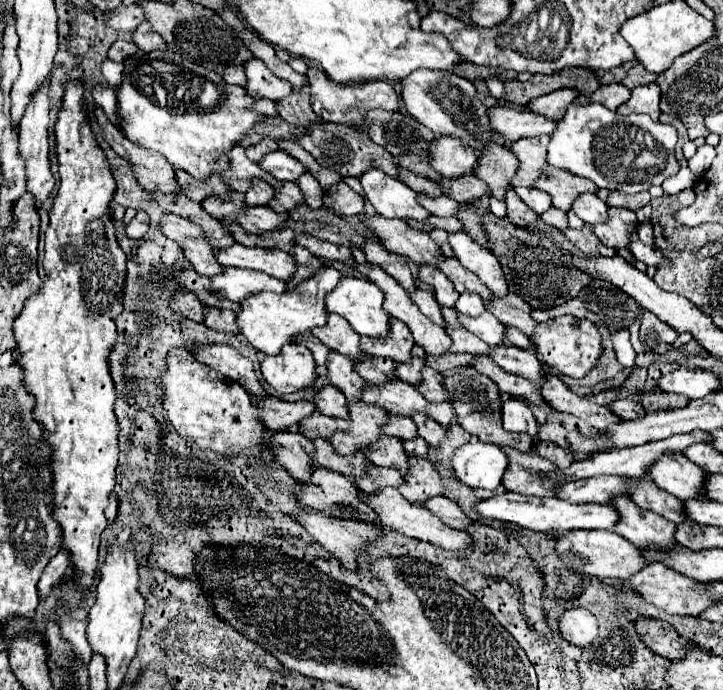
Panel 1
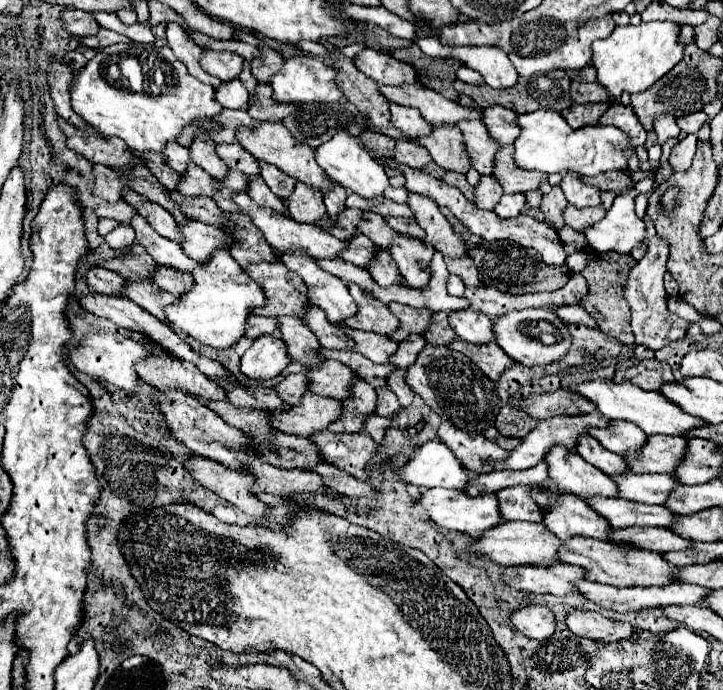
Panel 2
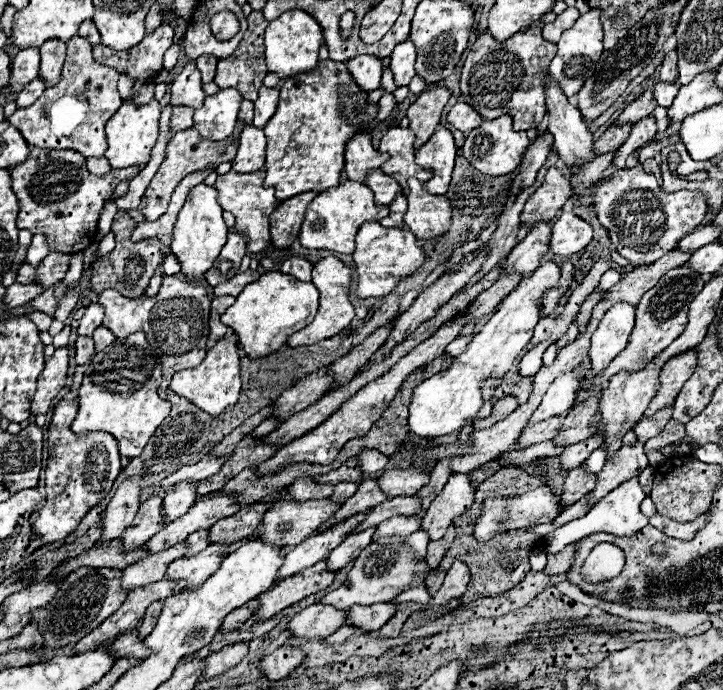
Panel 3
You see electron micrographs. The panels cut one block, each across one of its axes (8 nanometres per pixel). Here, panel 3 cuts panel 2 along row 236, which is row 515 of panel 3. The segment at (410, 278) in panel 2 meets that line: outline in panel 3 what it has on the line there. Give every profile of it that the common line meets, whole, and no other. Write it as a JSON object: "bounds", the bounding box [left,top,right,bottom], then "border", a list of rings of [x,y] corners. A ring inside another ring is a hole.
{"bounds":[374,514,422,540],"border":[[[398,514],[398,516],[392,516],[392,518],[384,520],[384,522],[376,528],[374,540],[376,540],[376,538],[382,538],[382,536],[408,536],[408,534],[420,530],[420,526],[422,526],[422,520],[420,520],[420,518]]]}

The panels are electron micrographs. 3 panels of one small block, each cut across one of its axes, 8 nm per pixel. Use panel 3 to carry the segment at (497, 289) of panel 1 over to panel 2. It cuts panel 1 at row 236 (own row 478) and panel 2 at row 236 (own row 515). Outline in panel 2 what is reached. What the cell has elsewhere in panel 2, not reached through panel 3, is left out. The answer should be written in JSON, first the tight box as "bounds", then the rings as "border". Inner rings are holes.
{"bounds":[408,194,466,258],"border":[[[410,194],[408,206],[414,208],[416,222],[420,228],[424,228],[426,238],[424,242],[434,246],[438,252],[450,258],[462,258],[466,256],[466,242],[460,234],[454,232],[446,216],[440,212],[438,204],[422,194]]]}

